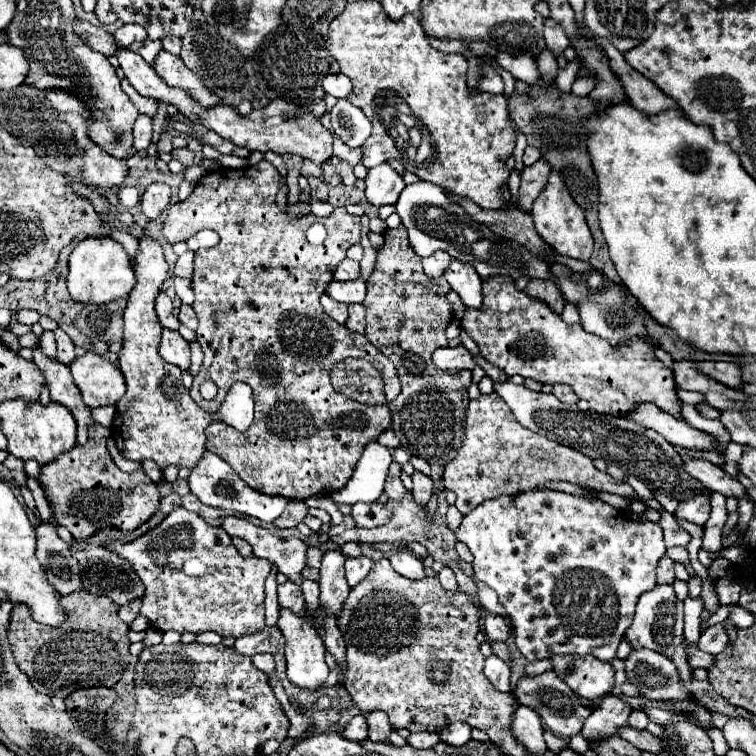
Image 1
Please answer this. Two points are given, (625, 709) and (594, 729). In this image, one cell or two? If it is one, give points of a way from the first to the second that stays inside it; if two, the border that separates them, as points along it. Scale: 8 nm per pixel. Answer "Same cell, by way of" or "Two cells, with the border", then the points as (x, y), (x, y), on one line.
Same cell, by way of (621, 717)

